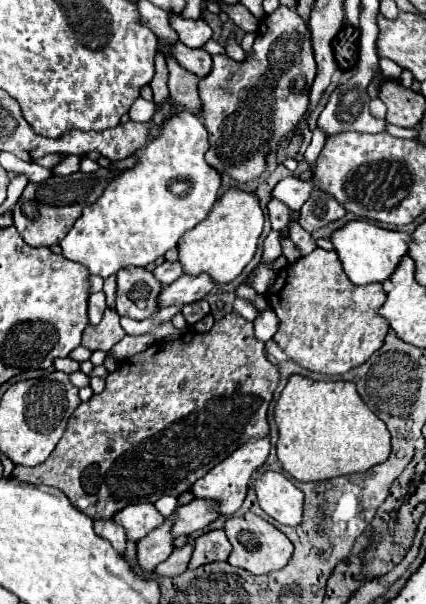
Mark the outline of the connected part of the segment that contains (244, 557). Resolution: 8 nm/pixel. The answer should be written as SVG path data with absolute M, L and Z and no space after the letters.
M247 512L239 518L229 518L223 524L223 530L233 546L227 562L231 566L239 566L239 568L249 570L251 574L267 574L267 572L279 570L285 566L285 562L293 554L293 544L289 542L289 538L281 530L277 530L273 524L269 524L267 520L255 516L253 512Z

